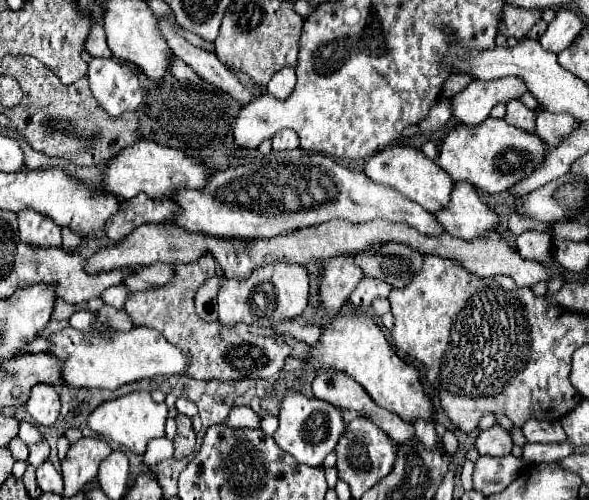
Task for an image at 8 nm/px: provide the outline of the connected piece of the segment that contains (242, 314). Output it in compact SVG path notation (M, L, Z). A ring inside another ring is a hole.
M271 263L259 267L251 277L235 281L227 279L219 291L219 321L225 327L235 327L239 323L271 327L277 321L295 319L307 307L309 297L309 275L303 265L297 263Z

